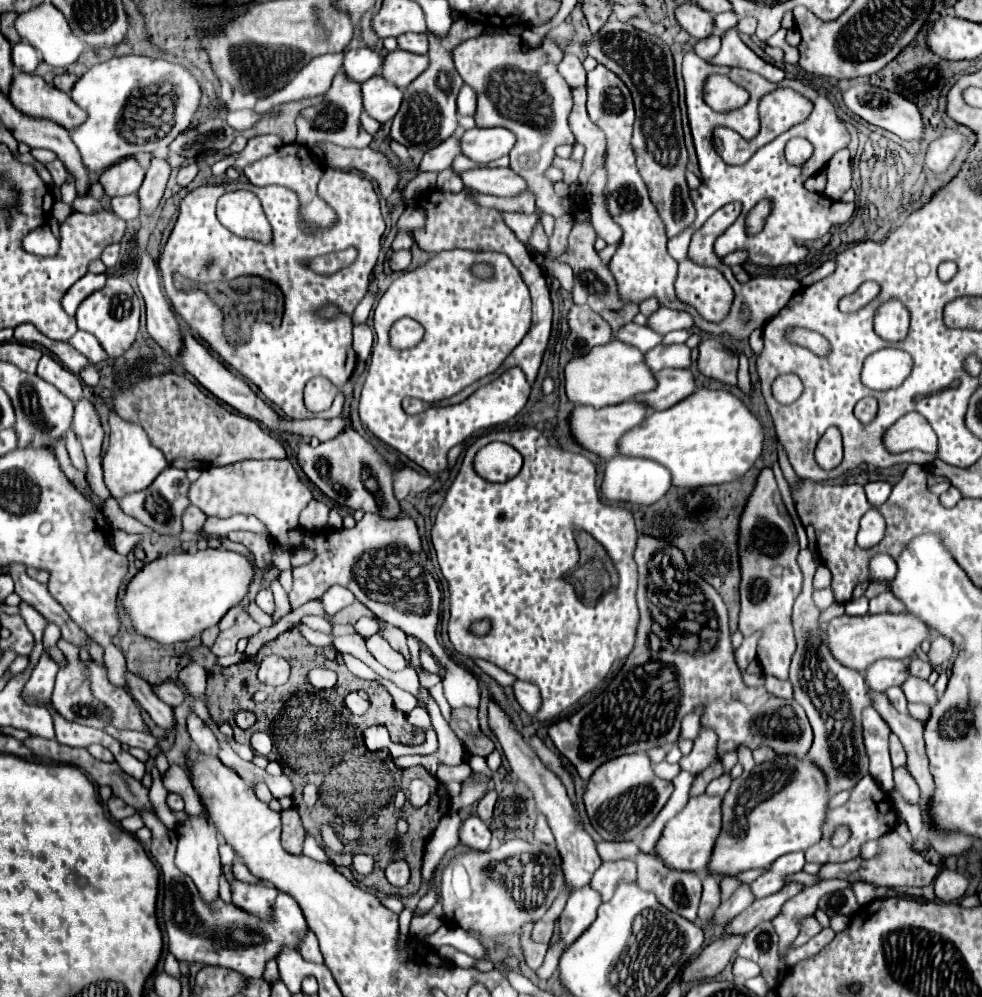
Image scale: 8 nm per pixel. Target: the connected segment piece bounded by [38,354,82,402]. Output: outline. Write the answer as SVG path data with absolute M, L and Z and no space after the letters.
M44 354L38 362L38 376L56 386L72 402L78 402L82 398L82 380L48 354Z

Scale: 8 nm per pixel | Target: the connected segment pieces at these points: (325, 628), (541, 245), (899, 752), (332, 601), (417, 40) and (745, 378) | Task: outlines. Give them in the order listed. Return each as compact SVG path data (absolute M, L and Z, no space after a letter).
M306 616L302 622L304 622L306 626L310 626L310 628L314 628L314 630L324 632L324 634L330 634L330 632L332 632L332 626L330 626L326 620L318 618L318 616Z
M534 228L534 230L532 230L532 234L530 234L530 246L532 246L534 250L538 250L538 252L546 254L546 250L548 250L548 242L546 242L546 234L544 234L542 230Z
M896 734L890 736L890 756L892 756L892 766L894 768L906 764L906 754L904 754L904 748L902 748L902 744L900 744Z
M334 585L324 593L322 602L324 602L324 608L326 608L328 614L336 614L336 612L342 610L346 604L356 602L356 598L348 588Z
M409 32L398 38L398 48L412 52L412 54L426 54L428 52L428 36L426 33Z
M742 352L738 354L738 357L738 387L742 392L744 392L744 394L748 394L748 396L750 396L752 386L750 386L750 374L748 374L748 360L746 360L746 356L744 356L744 353Z

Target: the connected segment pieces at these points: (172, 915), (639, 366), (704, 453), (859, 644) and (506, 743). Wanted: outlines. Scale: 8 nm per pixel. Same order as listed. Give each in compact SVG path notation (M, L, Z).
M142 812L140 816L146 828L150 828L152 832L150 854L160 870L164 866L164 920L168 930L168 948L178 960L226 966L244 976L248 974L250 978L262 978L266 962L280 956L284 948L300 948L308 926L296 900L292 900L284 892L278 892L276 902L272 904L272 920L268 922L252 916L250 912L244 912L242 908L236 908L232 902L218 900L216 904L204 904L204 900L200 900L200 894L196 892L194 882L174 864L178 834L166 828L150 812Z
M608 342L592 348L580 358L568 360L564 368L564 388L566 396L574 404L590 404L594 408L620 404L632 400L636 394L650 392L656 388L656 380L644 362L644 354L622 342Z
M698 388L696 392L692 392L692 396L688 396L688 400L668 410L652 412L652 416L644 420L644 424L638 424L636 428L632 428L632 432L626 432L624 440L620 440L620 454L648 458L656 460L658 464L664 464L664 468L668 468L672 474L672 486L678 488L722 484L738 476L744 476L752 468L756 458L762 454L762 448L764 448L764 434L758 418L734 394L726 390L708 390L708 388Z
M842 614L834 620L830 620L828 632L828 648L832 656L846 668L864 672L872 662L880 658L910 658L914 650L932 634L932 630L918 620L916 616L910 614L866 614L866 616L848 616Z
M490 698L488 702L488 724L490 724L490 730L492 734L496 736L496 740L500 742L502 746L502 752L504 752L504 758L508 760L508 766L512 770L512 774L522 780L534 794L534 800L538 804L538 810L548 818L548 824L554 832L554 838L556 838L556 846L560 850L560 856L562 856L562 868L564 868L564 878L566 878L566 884L576 890L576 888L582 888L584 884L588 884L592 880L592 874L596 872L596 868L602 864L602 858L596 850L596 842L590 838L590 834L584 830L584 824L580 822L580 816L576 814L574 806L572 806L572 800L568 798L566 794L566 788L564 784L560 782L560 778L548 768L542 764L542 760L538 758L538 754L530 748L530 744L522 738L522 734L518 732L518 728L514 726L514 722L510 720L510 716Z

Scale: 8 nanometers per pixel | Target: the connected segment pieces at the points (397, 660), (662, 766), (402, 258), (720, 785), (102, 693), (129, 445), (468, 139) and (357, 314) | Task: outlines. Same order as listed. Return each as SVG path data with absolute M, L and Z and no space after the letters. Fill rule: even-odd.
M374 634L372 638L366 640L366 646L370 650L370 654L380 662L384 664L386 668L390 670L404 670L406 664L404 664L404 656L398 654L380 634Z
M660 762L654 766L654 772L656 776L664 778L664 780L672 780L678 772L680 772L680 766L678 764L668 764L668 762Z
M396 250L390 256L390 268L392 272L405 271L412 262L412 254L410 250Z
M720 776L720 778L712 780L708 784L708 788L706 788L706 794L708 796L724 796L728 792L728 788L730 788L730 782L732 782L730 776Z
M86 662L86 664L90 668L92 692L98 700L102 700L112 710L112 724L116 728L146 732L148 726L142 718L140 706L134 702L134 698L128 694L128 690L110 684L106 680L106 668L104 666L98 666L96 662Z
M110 412L108 422L110 422L110 444L108 444L108 452L104 454L104 460L102 460L104 482L114 498L122 498L130 492L148 488L154 482L154 478L168 466L168 462L166 462L164 454L150 444L142 426L124 422L116 412Z
M472 128L460 134L460 152L476 164L488 164L500 156L506 156L516 136L506 128Z
M367 292L366 298L364 298L364 300L362 300L362 302L356 306L356 310L354 310L354 316L352 316L354 324L360 324L360 322L366 322L366 320L368 320L368 314L370 314L372 304L374 304L372 293Z

